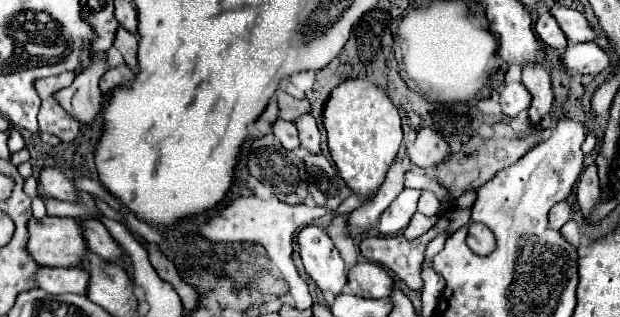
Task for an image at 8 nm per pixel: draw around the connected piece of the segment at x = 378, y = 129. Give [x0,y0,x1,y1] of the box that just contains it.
[322,78,402,198]

